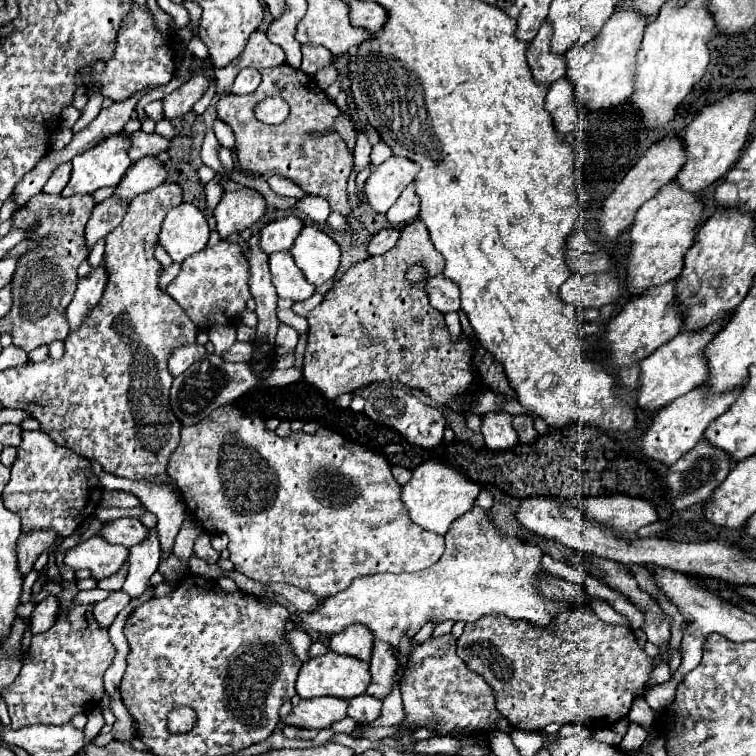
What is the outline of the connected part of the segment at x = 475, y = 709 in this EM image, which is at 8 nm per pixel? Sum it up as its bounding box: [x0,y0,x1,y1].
[395,634,501,752]

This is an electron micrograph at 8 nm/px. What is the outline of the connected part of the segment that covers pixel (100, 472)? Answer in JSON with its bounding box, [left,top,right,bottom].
[90,460,188,560]

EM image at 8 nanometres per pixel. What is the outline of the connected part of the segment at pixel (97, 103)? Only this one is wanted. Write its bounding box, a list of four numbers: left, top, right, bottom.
[72,94,104,133]

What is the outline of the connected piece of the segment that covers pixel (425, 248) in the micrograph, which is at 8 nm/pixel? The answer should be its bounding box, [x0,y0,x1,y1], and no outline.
[303,222,477,404]

